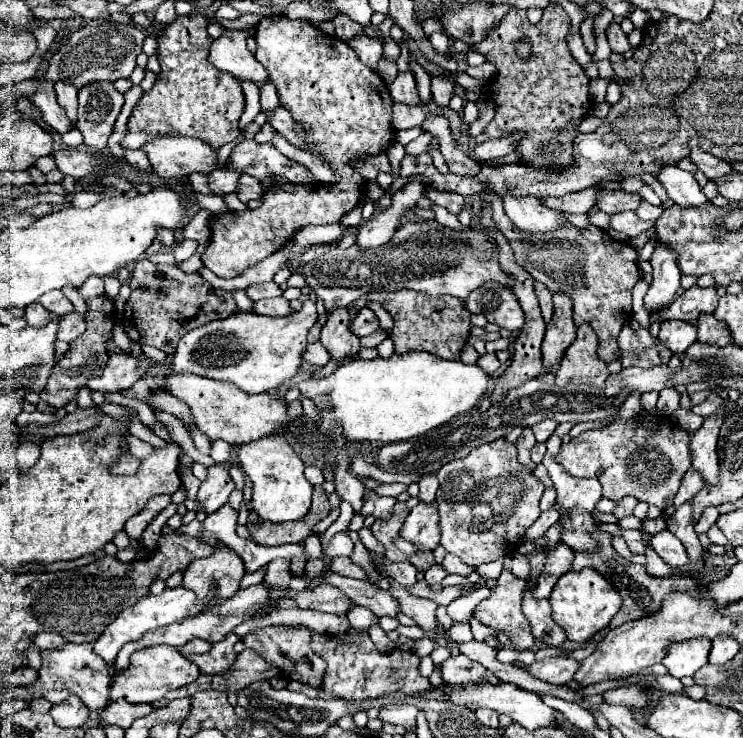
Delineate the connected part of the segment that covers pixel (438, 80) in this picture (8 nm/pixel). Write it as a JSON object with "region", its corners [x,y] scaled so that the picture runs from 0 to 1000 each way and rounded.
{"region":[[[583,103],[580,108],[580,127],[583,127],[583,138],[591,141],[594,146],[604,146],[604,136],[610,130],[610,111],[604,111],[596,103]]]}

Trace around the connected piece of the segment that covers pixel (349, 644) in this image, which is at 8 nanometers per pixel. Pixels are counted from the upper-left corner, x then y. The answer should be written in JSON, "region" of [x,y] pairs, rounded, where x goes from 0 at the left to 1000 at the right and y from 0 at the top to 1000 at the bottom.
{"region":[[[470,854],[462,862],[435,862],[421,856],[419,878],[440,897],[435,935],[448,946],[470,946],[470,949],[489,949],[489,946],[507,946],[518,938],[545,938],[559,940],[569,935],[580,935],[575,919],[564,913],[564,889],[556,881],[537,881],[532,878],[524,886],[510,886],[497,864],[494,856]]]}

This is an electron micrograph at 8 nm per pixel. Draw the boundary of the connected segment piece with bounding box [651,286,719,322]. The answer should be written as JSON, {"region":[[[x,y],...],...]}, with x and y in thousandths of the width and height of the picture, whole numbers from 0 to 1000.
{"region":[[[933,388],[922,398],[917,398],[900,417],[892,417],[890,423],[876,425],[876,436],[892,436],[898,431],[930,436],[941,425],[960,425],[965,417],[965,409],[968,409],[968,401],[962,390]]]}

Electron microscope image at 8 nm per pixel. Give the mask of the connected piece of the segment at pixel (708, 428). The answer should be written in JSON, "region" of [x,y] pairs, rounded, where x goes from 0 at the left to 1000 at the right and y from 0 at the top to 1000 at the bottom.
{"region":[[[949,566],[946,577],[930,588],[927,610],[933,637],[946,645],[946,653],[962,659],[968,653],[968,621],[965,621],[965,593],[973,566]]]}

